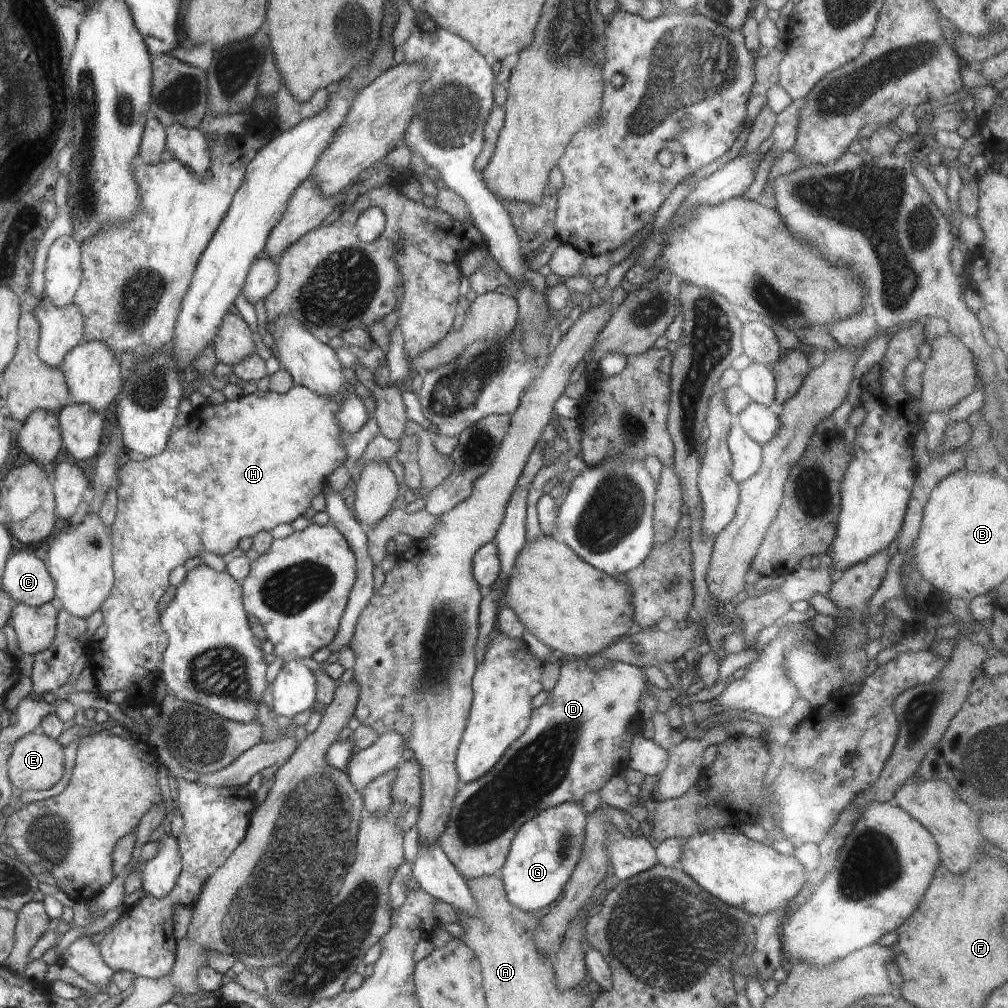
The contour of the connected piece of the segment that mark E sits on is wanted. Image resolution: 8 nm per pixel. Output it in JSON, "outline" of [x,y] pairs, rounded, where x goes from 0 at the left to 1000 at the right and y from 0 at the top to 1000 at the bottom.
{"outline":[[[29,727],[22,730],[12,741],[7,755],[7,773],[12,778],[16,788],[30,784],[48,784],[56,779],[56,776],[63,768],[63,746],[62,740],[46,728]]]}

